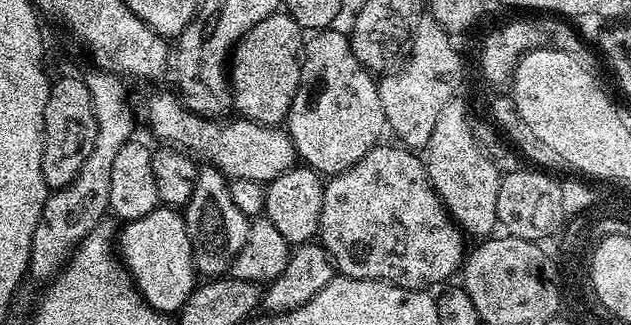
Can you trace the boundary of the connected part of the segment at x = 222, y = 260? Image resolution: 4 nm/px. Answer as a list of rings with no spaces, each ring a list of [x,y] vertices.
[[[206,164],[196,176],[196,188],[192,188],[192,196],[186,201],[184,217],[188,228],[188,240],[192,244],[194,268],[202,276],[222,276],[227,273],[232,260],[244,248],[244,240],[250,231],[251,219],[236,208],[232,200],[230,182],[218,167]]]

